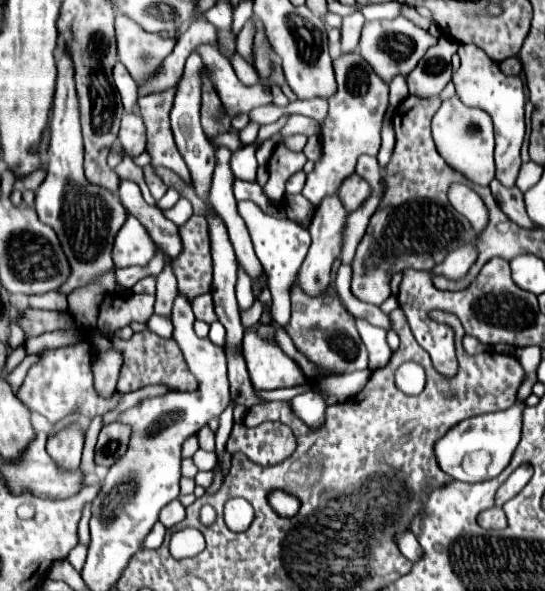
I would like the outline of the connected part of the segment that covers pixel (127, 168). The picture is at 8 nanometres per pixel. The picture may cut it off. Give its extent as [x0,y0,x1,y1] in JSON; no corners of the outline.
[111,143,155,205]

